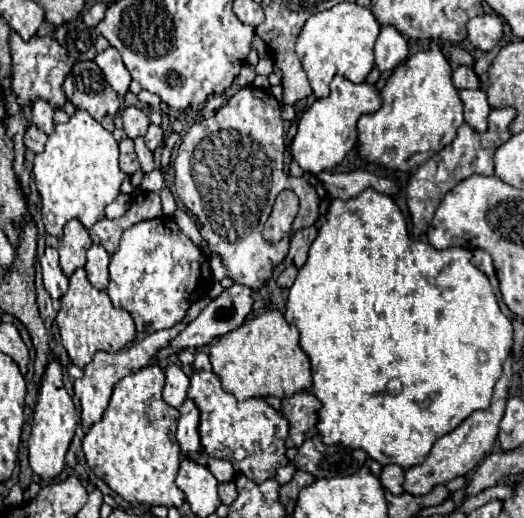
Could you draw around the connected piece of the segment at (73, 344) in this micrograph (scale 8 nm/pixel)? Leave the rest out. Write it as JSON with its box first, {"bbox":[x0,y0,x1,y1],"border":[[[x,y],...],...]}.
{"bbox":[56,268,136,368],"border":[[[84,268],[76,270],[70,276],[70,288],[62,296],[60,302],[62,302],[62,306],[60,306],[56,324],[60,328],[62,344],[68,350],[72,364],[76,364],[78,368],[84,368],[86,364],[90,364],[98,350],[118,352],[118,350],[126,348],[130,342],[134,342],[136,328],[134,328],[134,320],[130,318],[130,314],[126,310],[114,308],[108,294],[104,290],[96,290],[88,282]]]}

